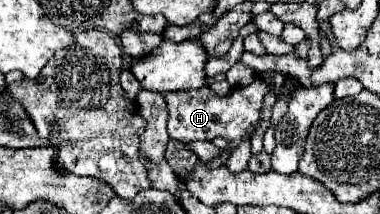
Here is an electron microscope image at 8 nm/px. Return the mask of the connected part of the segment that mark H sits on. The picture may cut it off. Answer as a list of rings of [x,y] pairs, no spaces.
[[[254,81],[252,85],[246,87],[234,87],[228,95],[218,96],[208,85],[190,89],[190,91],[178,91],[178,93],[166,93],[164,101],[168,105],[168,135],[176,141],[190,143],[190,141],[212,141],[214,137],[224,137],[230,141],[230,147],[224,151],[222,157],[210,161],[210,167],[220,167],[228,161],[230,153],[242,139],[250,133],[260,123],[260,109],[262,109],[262,99],[268,91],[268,85],[264,81]]]

